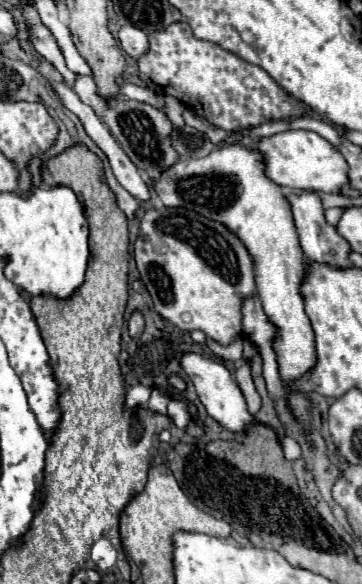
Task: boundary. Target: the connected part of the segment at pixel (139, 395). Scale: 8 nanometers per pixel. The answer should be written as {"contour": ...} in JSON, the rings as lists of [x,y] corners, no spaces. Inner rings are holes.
{"contour":[[[144,384],[132,386],[126,394],[126,406],[134,408],[134,406],[140,406],[140,404],[146,404],[148,398],[150,398],[150,392],[152,392],[150,386],[144,386]]]}

